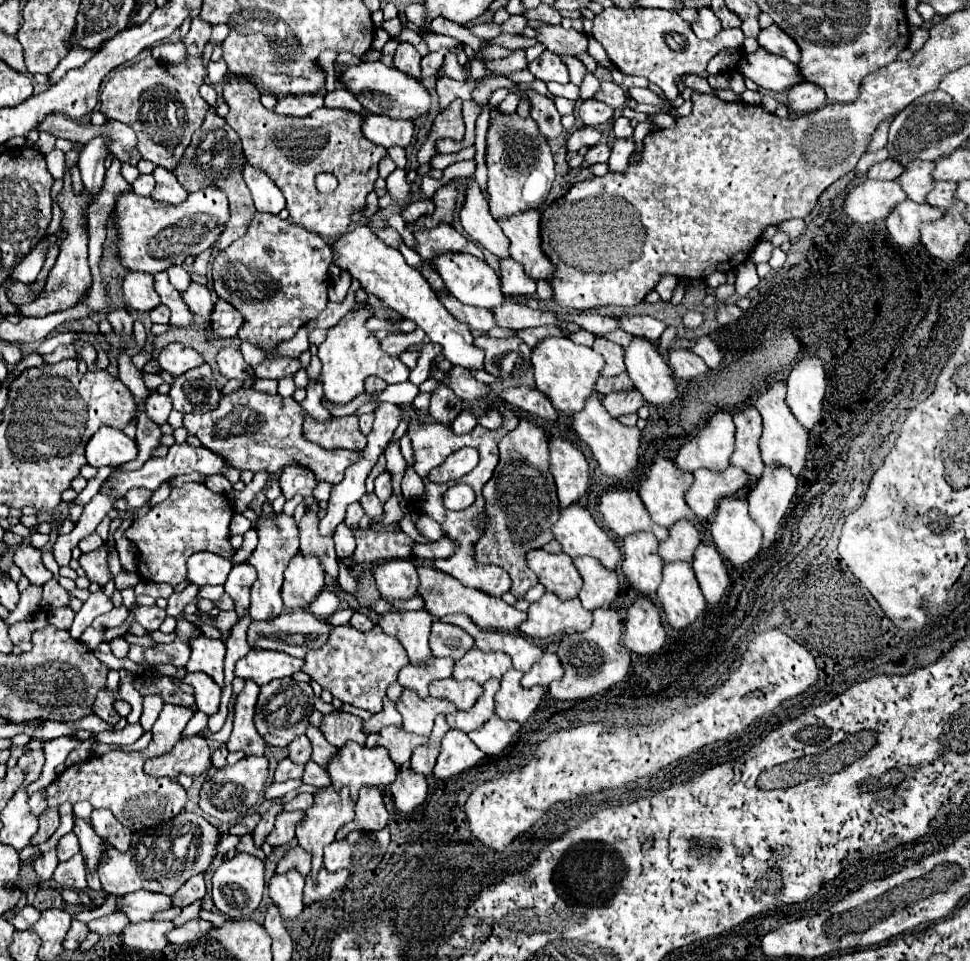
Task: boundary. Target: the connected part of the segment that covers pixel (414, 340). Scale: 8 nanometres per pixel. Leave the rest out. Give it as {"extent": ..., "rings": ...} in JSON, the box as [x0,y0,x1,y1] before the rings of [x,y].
{"extent":[380,329,424,355],"rings":[[[416,329],[416,331],[412,331],[412,333],[404,333],[404,335],[388,335],[384,341],[380,341],[380,345],[382,345],[382,351],[384,351],[384,353],[400,355],[402,351],[406,351],[406,349],[410,349],[410,347],[420,345],[424,338],[424,331]]]}

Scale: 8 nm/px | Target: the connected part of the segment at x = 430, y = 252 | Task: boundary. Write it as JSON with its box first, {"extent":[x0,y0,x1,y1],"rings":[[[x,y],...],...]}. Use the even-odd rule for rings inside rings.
{"extent":[414,225,484,261],"rings":[[[438,225],[428,231],[414,231],[414,237],[416,237],[418,255],[422,255],[428,261],[432,261],[436,253],[444,251],[464,251],[484,261],[484,253],[450,225]]]}

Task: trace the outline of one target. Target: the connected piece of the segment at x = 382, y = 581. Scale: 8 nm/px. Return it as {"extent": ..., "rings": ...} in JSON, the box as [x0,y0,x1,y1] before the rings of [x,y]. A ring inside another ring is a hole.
{"extent":[374,559,420,601],"rings":[[[400,559],[400,561],[380,563],[374,569],[374,579],[376,579],[380,595],[386,599],[404,601],[418,595],[420,579],[418,579],[414,563],[410,561]]]}

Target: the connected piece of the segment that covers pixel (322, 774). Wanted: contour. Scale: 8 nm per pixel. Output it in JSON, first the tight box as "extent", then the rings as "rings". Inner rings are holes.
{"extent":[302,761,332,787],"rings":[[[312,761],[306,763],[302,781],[308,783],[308,785],[316,785],[316,787],[328,787],[328,785],[332,785],[332,779],[330,779],[328,771],[324,767],[320,767],[318,763],[312,763]]]}

